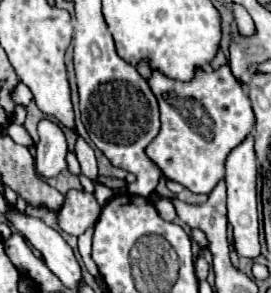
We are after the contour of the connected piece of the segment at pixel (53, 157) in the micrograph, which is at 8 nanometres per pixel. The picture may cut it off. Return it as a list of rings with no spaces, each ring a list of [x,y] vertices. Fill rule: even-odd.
[[[42,118],[38,124],[38,144],[36,144],[36,170],[38,174],[52,178],[66,170],[66,138],[58,124]]]

